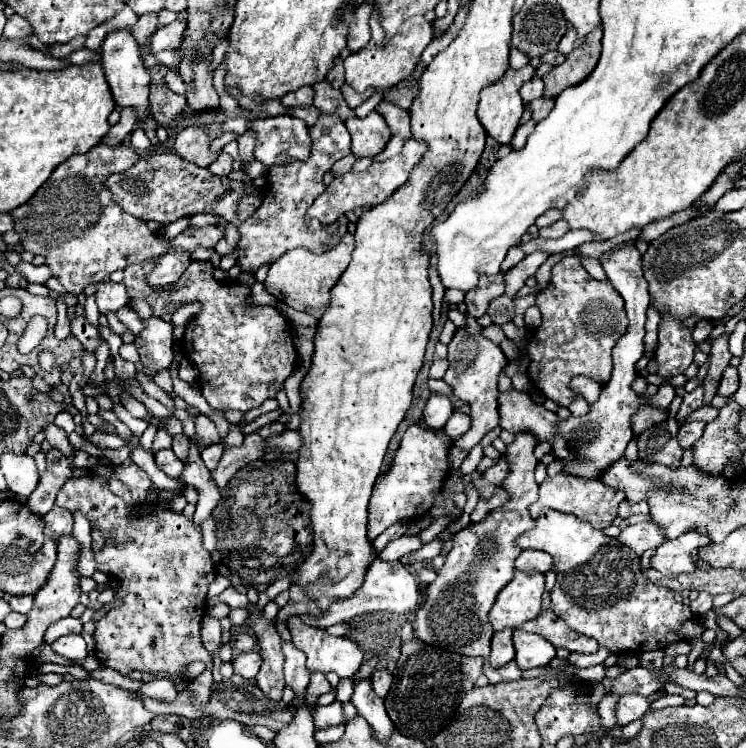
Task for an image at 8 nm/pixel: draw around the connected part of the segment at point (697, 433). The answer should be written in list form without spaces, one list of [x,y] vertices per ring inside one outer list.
[[[695,420],[691,424],[683,424],[679,428],[679,444],[683,448],[691,448],[703,436],[703,428],[705,428],[705,422],[701,422],[701,420]]]

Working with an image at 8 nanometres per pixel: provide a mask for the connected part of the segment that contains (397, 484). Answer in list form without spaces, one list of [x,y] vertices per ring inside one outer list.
[[[417,424],[405,430],[397,450],[393,452],[389,468],[377,478],[373,486],[373,494],[369,500],[369,526],[367,526],[369,540],[375,540],[381,532],[385,532],[393,524],[415,522],[429,512],[429,508],[435,502],[435,496],[441,492],[443,482],[449,474],[449,462],[447,462],[449,446],[451,442],[447,438],[435,436],[431,430],[423,430]]]

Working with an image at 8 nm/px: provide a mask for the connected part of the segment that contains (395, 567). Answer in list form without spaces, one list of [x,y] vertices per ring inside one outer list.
[[[375,558],[371,568],[369,568],[369,572],[367,572],[367,580],[359,588],[357,596],[353,596],[351,600],[343,600],[343,602],[333,604],[333,608],[329,608],[321,618],[311,618],[311,616],[301,616],[301,618],[305,620],[305,624],[327,628],[331,624],[345,622],[345,620],[353,618],[353,616],[367,614],[367,612],[377,612],[377,610],[389,610],[389,612],[395,612],[395,614],[409,614],[409,612],[415,610],[417,600],[419,600],[419,582],[405,568],[405,564],[399,562],[399,560],[383,562],[383,560]]]

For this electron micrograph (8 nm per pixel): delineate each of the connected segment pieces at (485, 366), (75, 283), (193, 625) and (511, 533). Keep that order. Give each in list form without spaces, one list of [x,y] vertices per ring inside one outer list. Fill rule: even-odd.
[[[467,316],[467,322],[463,328],[457,328],[453,340],[447,344],[449,352],[447,352],[447,360],[449,360],[449,368],[443,376],[443,380],[453,388],[453,396],[467,402],[471,406],[471,420],[473,420],[473,428],[471,432],[467,432],[465,436],[461,436],[461,440],[457,440],[457,448],[463,450],[471,450],[475,444],[479,444],[479,440],[493,430],[499,424],[499,390],[497,390],[497,376],[501,374],[501,370],[507,364],[507,358],[503,354],[503,350],[493,344],[489,338],[483,336],[483,326],[473,318]]]
[[[97,144],[87,154],[73,154],[59,164],[35,196],[11,212],[23,248],[45,256],[45,264],[67,292],[77,296],[87,284],[99,282],[115,270],[125,270],[129,264],[153,258],[160,259],[151,276],[147,276],[149,284],[173,284],[191,264],[191,256],[185,250],[179,255],[175,248],[169,248],[167,240],[151,232],[143,220],[137,220],[113,202],[105,180],[135,166],[139,160],[141,156],[127,144]]]
[[[91,476],[67,480],[55,504],[71,512],[81,510],[103,530],[107,544],[95,554],[97,570],[119,580],[115,596],[123,600],[123,606],[109,610],[109,614],[97,622],[95,658],[123,676],[135,670],[171,672],[177,690],[189,690],[195,694],[195,704],[205,704],[213,684],[213,662],[211,654],[201,644],[199,624],[207,608],[207,588],[215,580],[215,564],[211,554],[203,548],[201,528],[181,512],[157,508],[153,502],[127,510],[125,500],[115,496],[105,480]],[[109,532],[115,542],[111,542]],[[193,660],[205,662],[205,670],[195,680],[181,678],[181,668]]]
[[[515,436],[515,442],[507,446],[507,460],[509,460],[509,474],[507,478],[501,482],[501,486],[505,490],[511,492],[511,500],[509,504],[505,504],[505,508],[499,508],[497,512],[489,512],[489,516],[477,524],[469,524],[467,528],[459,530],[453,536],[453,550],[445,556],[445,564],[443,568],[437,572],[437,578],[427,586],[427,598],[423,608],[415,614],[415,636],[419,640],[425,640],[427,644],[439,646],[439,648],[449,648],[451,652],[461,652],[465,656],[481,656],[481,652],[489,652],[491,646],[491,636],[493,636],[493,628],[487,620],[487,612],[491,610],[495,596],[499,594],[499,590],[513,578],[513,562],[515,558],[521,554],[521,548],[517,546],[517,538],[535,526],[535,520],[529,516],[529,506],[535,502],[537,498],[537,482],[533,478],[533,470],[535,470],[535,458],[533,458],[533,448],[537,446],[537,440],[533,440],[533,436]]]

